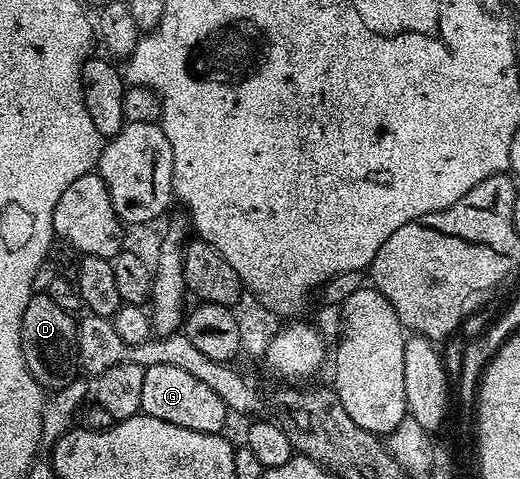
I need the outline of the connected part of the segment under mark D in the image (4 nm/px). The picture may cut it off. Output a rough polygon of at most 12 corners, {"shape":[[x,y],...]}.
{"shape":[[46,293],[21,315],[33,379],[54,391],[76,380],[76,318]]}

